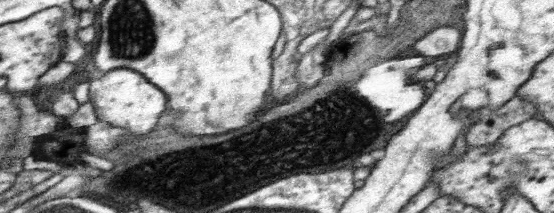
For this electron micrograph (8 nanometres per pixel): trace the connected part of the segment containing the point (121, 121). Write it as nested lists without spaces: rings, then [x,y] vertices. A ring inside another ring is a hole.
[[[116,68],[103,73],[103,75],[94,78],[94,80],[89,78],[88,101],[92,103],[97,120],[106,122],[116,128],[124,128],[127,133],[136,134],[136,136],[138,134],[146,134],[154,129],[160,112],[164,110],[166,96],[150,81],[144,80],[142,76],[142,74],[132,72],[132,70],[126,70],[126,68]]]

